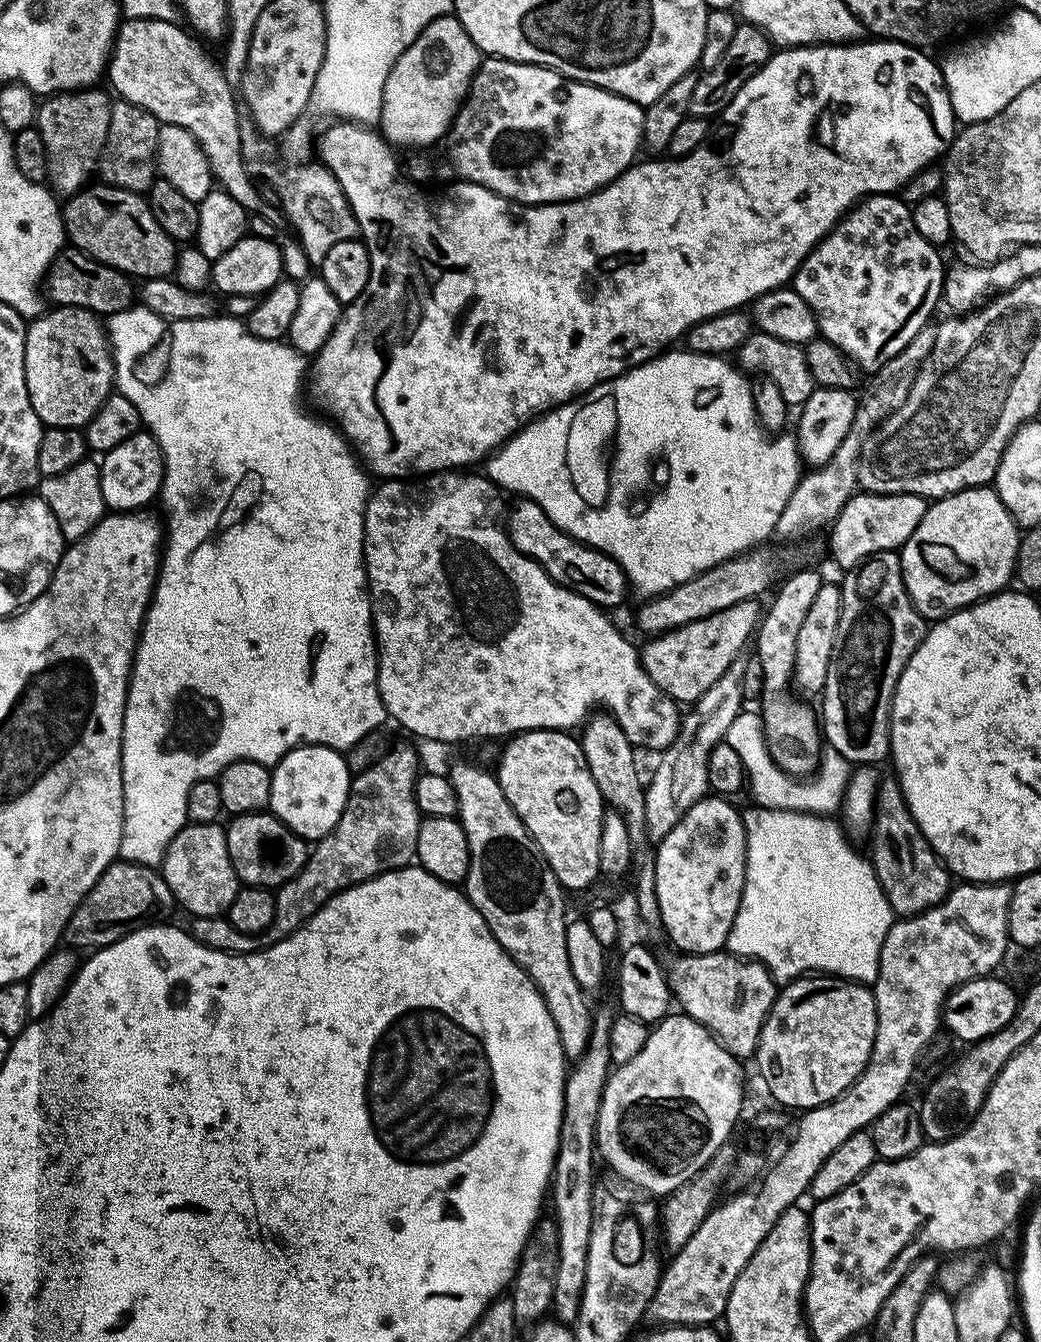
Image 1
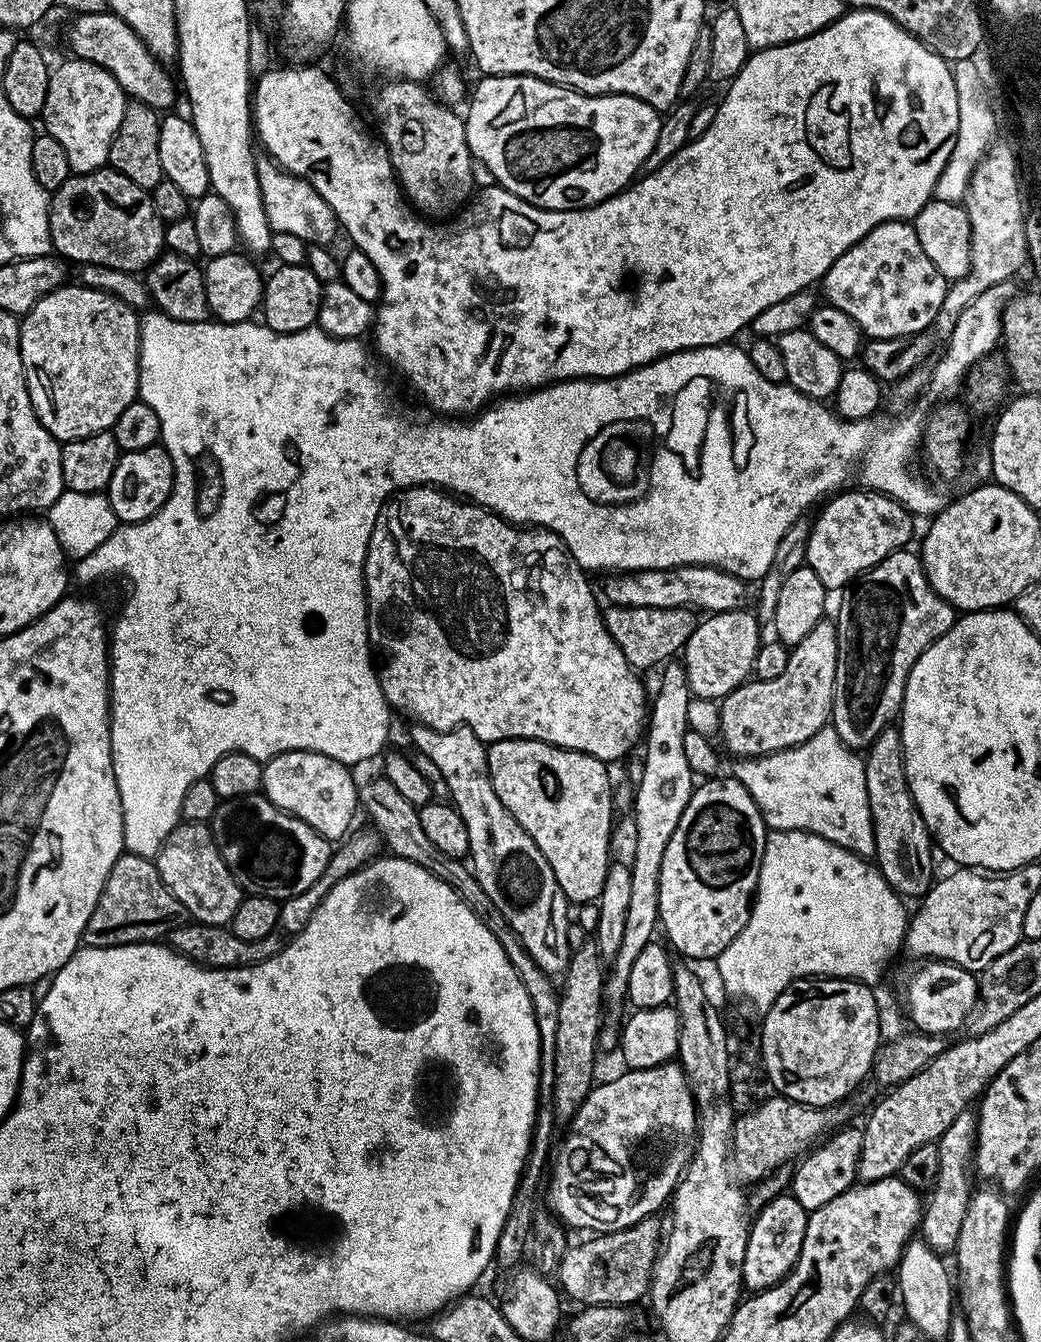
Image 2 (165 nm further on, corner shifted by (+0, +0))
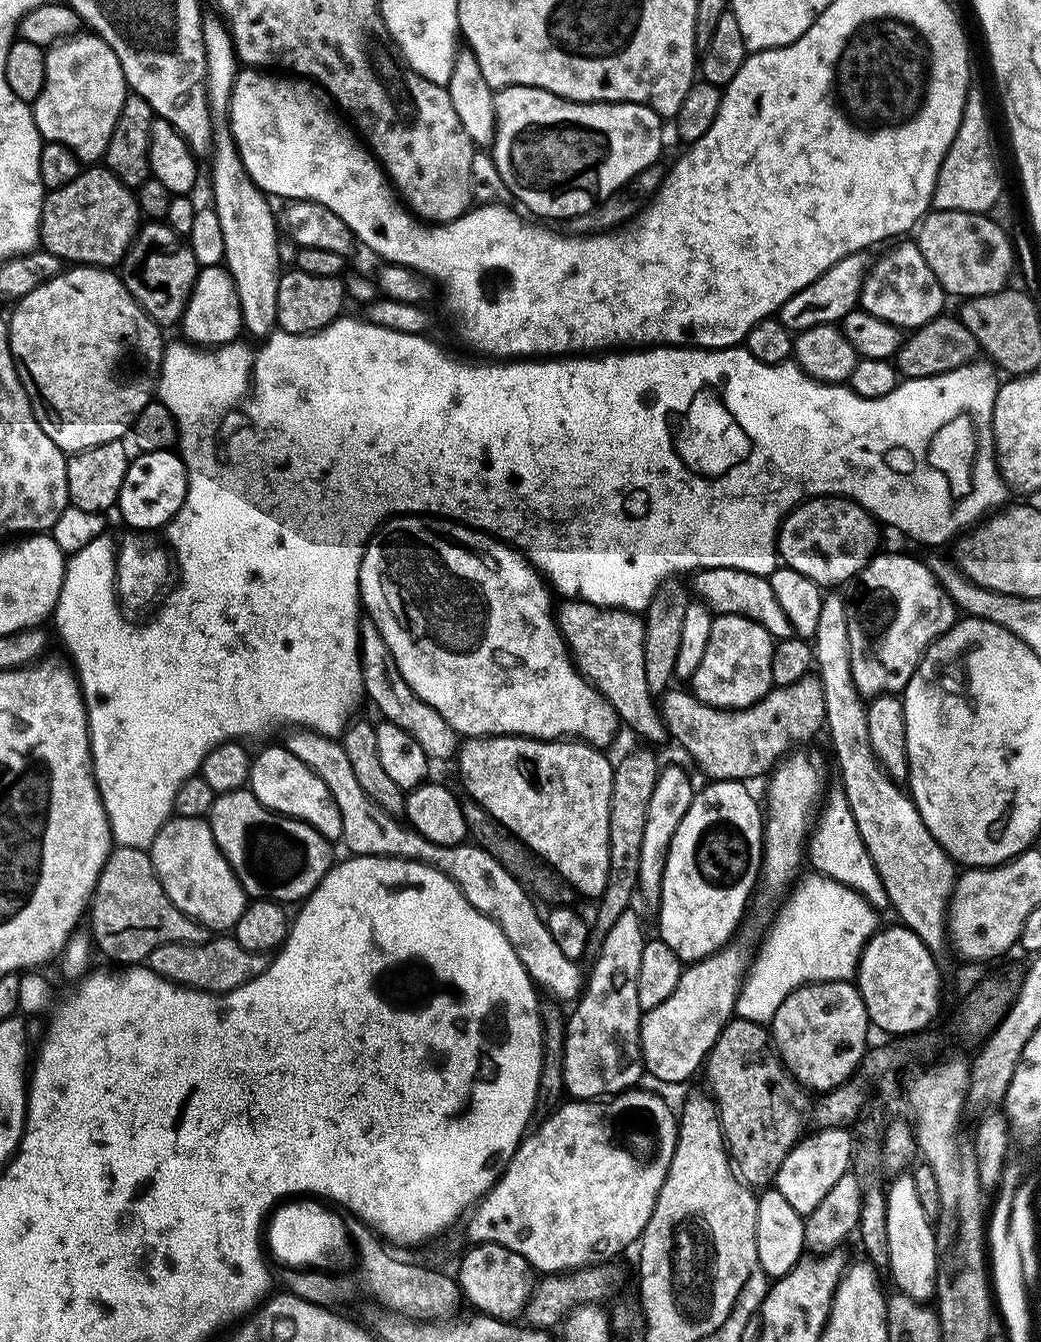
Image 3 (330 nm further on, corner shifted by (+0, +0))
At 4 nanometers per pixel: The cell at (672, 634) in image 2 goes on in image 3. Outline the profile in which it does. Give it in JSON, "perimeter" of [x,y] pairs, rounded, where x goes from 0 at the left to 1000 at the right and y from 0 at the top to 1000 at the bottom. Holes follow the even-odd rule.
{"perimeter":[[[546,446],[542,451],[532,456],[534,467],[538,469],[542,479],[546,482],[549,491],[553,496],[553,500],[565,509],[571,510],[591,529],[593,534],[599,537],[615,548],[622,551],[630,551],[638,545],[638,538],[629,524],[622,525],[624,516],[621,511],[621,493],[619,493],[619,463],[610,456],[601,456],[598,453],[575,453],[573,450],[565,450],[556,446]]]}

